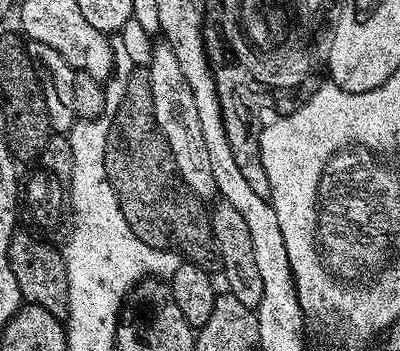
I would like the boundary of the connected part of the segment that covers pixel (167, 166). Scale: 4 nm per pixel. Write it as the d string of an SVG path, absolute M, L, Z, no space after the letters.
M133 69L129 72L123 103L119 105L118 112L110 123L105 159L107 177L118 197L119 208L126 217L127 225L133 227L136 237L146 239L161 248L178 251L186 260L196 263L198 267L213 269L213 266L215 268L218 266L217 243L213 239L213 230L209 224L210 212L203 200L189 188L187 181L183 181L175 165L175 157L167 141L161 136L160 129L157 128L148 70Z

